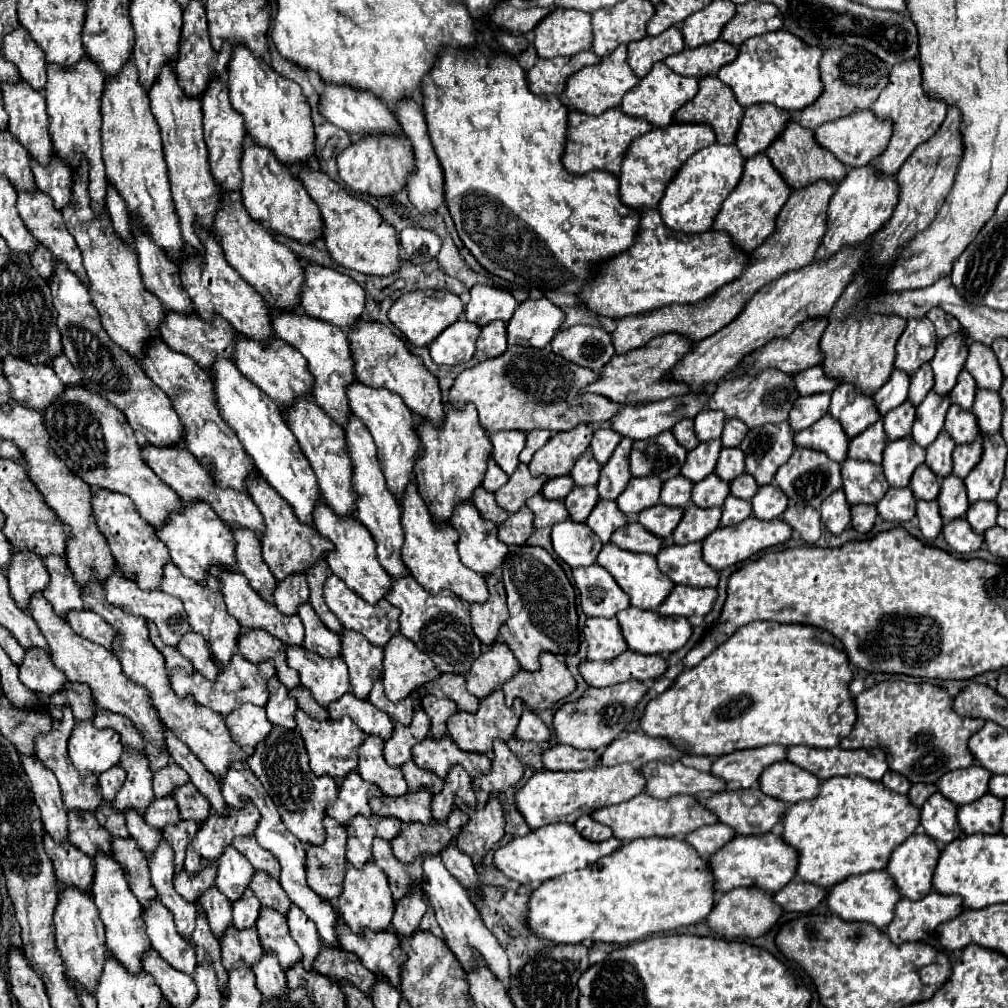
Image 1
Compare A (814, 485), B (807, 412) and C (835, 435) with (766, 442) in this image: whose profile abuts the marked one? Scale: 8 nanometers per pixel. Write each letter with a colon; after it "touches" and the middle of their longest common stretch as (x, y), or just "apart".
A: touches (782, 465)
B: touches (790, 427)
C: touches (793, 441)

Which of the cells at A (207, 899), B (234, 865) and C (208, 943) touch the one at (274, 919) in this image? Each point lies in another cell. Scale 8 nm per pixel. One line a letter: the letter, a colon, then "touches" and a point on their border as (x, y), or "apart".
A: apart
B: apart
C: apart

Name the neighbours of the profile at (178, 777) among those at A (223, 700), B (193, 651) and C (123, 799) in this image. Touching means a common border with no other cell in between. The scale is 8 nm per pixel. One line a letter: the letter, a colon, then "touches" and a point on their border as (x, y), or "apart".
A: apart
B: apart
C: touches (152, 785)

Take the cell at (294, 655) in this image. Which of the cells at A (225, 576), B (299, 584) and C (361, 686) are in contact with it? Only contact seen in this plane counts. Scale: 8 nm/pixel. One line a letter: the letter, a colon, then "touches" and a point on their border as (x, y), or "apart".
A: touches (294, 643)
B: apart
C: touches (347, 670)

